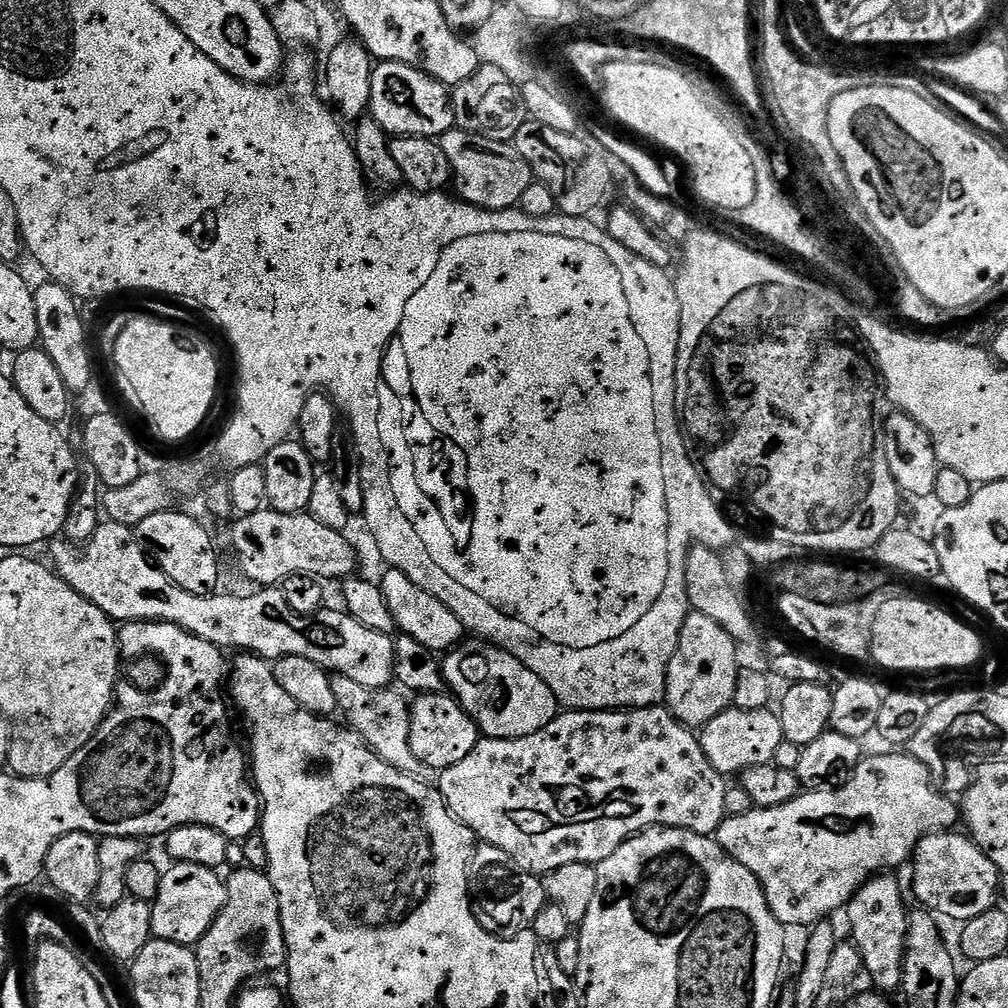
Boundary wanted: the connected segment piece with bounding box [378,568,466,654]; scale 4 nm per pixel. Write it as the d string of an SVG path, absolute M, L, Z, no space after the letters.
M388 568L385 573L384 577L379 577L378 583L386 598L386 606L390 606L390 614L394 614L397 629L403 635L414 638L414 642L421 643L435 654L447 654L465 639L464 624L456 617L454 610L444 604L443 599L434 598L434 594L422 590L422 586L410 582L402 570Z

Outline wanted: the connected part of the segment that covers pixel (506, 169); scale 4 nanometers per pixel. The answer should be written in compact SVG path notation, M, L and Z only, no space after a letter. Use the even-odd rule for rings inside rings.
M459 130L445 132L443 136L439 137L438 143L442 146L442 150L446 150L446 158L450 158L455 195L465 204L472 204L476 208L488 208L492 212L507 212L519 205L526 186L530 186L534 182L530 166L526 162L526 158L522 158L522 154L518 154L515 143L482 138L478 134Z

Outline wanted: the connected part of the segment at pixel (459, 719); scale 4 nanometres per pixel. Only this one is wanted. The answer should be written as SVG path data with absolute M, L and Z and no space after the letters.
M420 694L415 697L412 704L412 721L410 722L410 747L418 762L426 762L426 766L437 770L443 770L455 766L474 750L474 746L482 738L482 733L472 721L472 716L460 704L459 700L451 694Z

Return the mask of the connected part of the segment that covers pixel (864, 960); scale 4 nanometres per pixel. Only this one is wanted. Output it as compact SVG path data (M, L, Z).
M881 874L867 880L847 904L846 913L852 923L851 941L860 951L860 961L877 991L896 993L903 987L904 953L908 951L908 917L910 908L904 905L904 892L895 875Z

